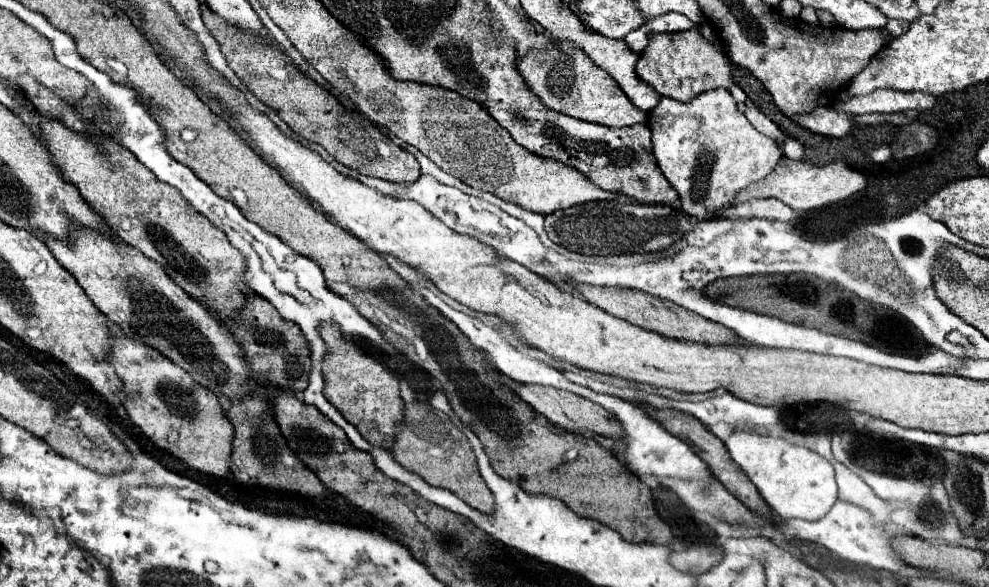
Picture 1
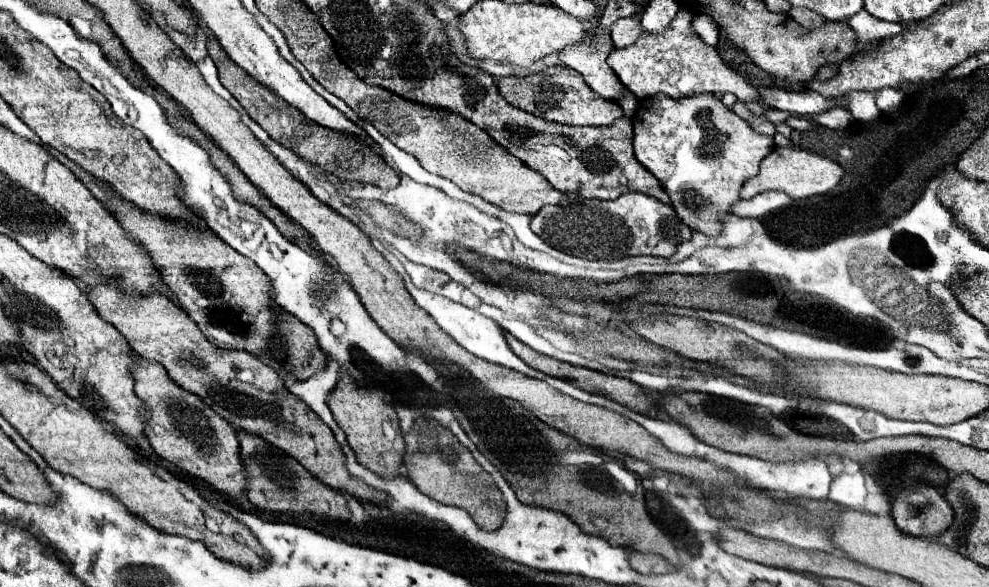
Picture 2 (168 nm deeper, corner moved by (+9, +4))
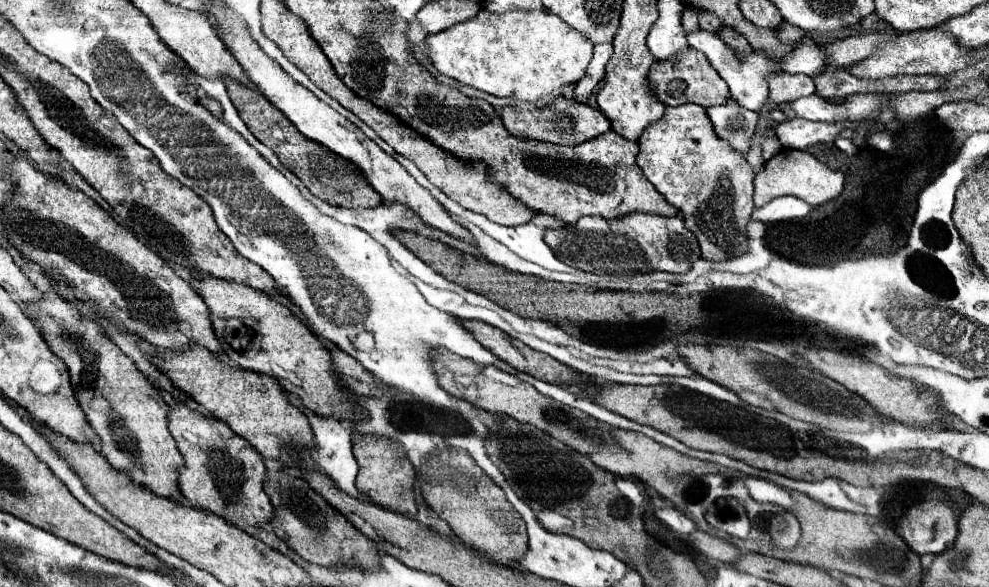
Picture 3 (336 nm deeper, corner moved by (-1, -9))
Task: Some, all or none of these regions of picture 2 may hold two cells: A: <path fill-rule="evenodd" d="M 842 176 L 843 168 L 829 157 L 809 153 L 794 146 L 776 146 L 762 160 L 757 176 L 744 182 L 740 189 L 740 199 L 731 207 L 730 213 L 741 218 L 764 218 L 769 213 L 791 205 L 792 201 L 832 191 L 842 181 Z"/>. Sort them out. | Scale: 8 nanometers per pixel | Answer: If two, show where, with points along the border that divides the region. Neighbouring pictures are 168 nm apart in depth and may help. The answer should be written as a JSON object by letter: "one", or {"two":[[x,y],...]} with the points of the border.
{"A":{"two":[[740,199],[751,197],[762,191],[778,190],[783,191],[792,200]]}}

